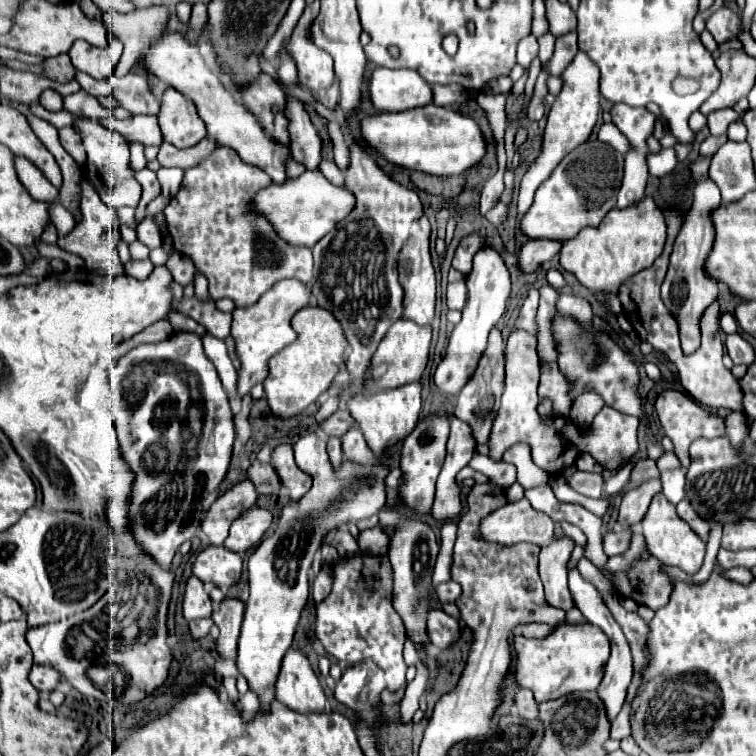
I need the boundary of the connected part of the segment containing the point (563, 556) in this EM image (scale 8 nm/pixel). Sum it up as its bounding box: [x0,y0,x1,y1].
[539,538,575,610]

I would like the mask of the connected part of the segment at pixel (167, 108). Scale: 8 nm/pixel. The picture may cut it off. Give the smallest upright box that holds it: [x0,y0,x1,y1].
[157,86,207,148]

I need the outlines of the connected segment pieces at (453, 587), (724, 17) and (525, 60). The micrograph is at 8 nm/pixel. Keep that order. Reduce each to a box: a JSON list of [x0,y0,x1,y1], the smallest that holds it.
[[435,582,461,602],[707,8,741,44],[517,34,539,68]]

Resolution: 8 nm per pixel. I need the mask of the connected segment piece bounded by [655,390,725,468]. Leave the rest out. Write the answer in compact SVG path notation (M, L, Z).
M667 390L663 392L657 402L655 402L655 410L659 410L659 422L661 428L665 432L665 436L671 438L673 446L675 446L675 454L681 460L683 468L689 468L689 446L693 440L697 438L717 438L725 434L725 426L723 426L723 418L719 416L711 416L707 414L695 400L691 400L689 396L683 396L677 390Z

